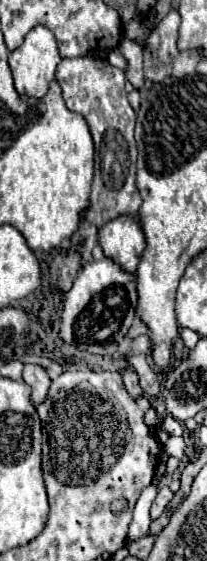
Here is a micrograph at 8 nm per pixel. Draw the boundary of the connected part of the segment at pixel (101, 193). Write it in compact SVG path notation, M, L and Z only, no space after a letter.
M81 56L63 58L57 66L55 78L63 90L63 100L71 112L81 112L89 124L95 142L95 176L91 184L91 210L97 212L103 222L119 214L137 214L141 196L135 188L135 112L127 102L125 74L113 68L107 60Z

